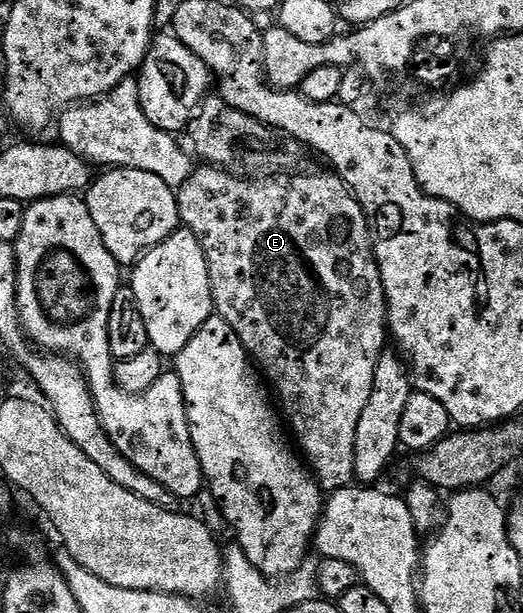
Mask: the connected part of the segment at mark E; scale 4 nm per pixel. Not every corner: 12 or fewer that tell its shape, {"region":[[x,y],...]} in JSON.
{"region":[[328,177],[178,186],[215,313],[320,489],[389,341],[365,215]]}

